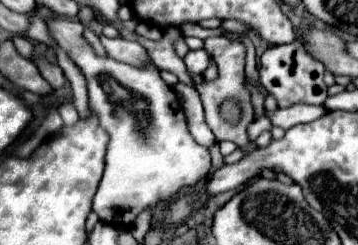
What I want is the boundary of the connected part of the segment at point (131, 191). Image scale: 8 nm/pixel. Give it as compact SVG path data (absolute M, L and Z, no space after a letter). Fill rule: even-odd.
M52 17L46 21L50 37L56 41L56 45L68 53L68 57L80 67L80 71L86 77L88 85L88 97L90 97L90 109L100 121L100 127L108 133L108 151L106 151L106 169L104 177L100 181L98 193L94 197L94 213L102 221L118 223L124 227L130 227L138 213L146 207L156 207L158 203L164 203L166 199L172 199L182 187L194 187L200 179L204 179L210 173L210 153L206 147L198 145L194 137L188 131L186 117L182 113L182 107L178 103L176 93L172 87L168 87L162 77L160 69L148 61L142 67L132 67L120 61L114 61L110 57L100 57L90 47L90 43L84 39L84 25L78 19L68 17ZM114 85L126 89L130 93L128 99L114 99Z

